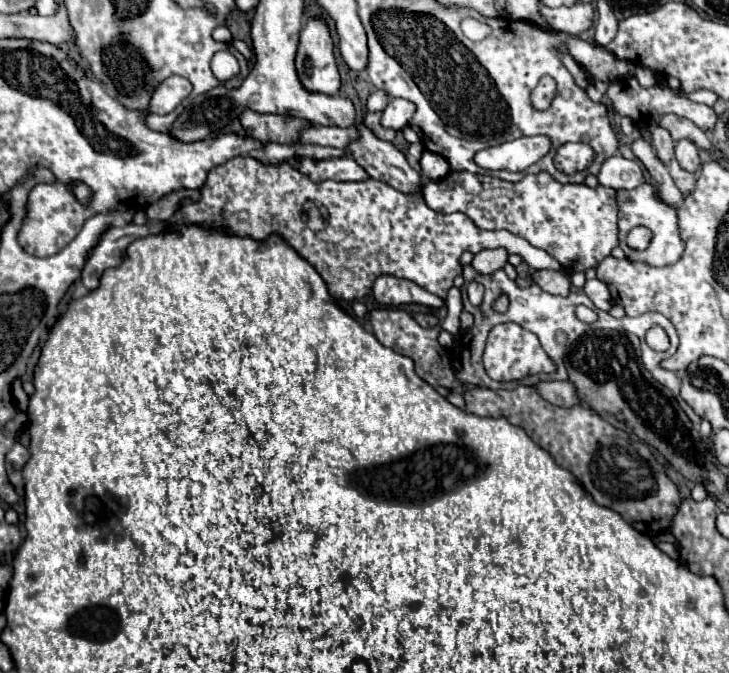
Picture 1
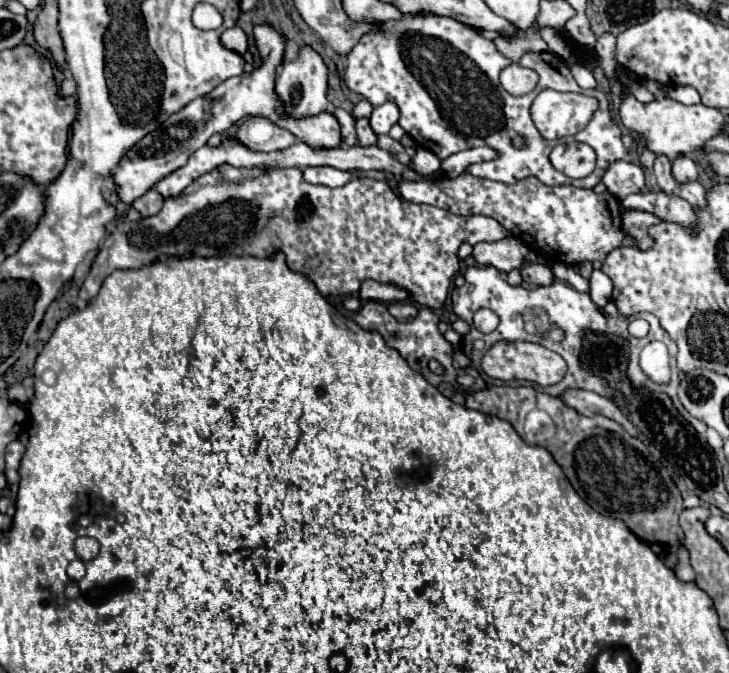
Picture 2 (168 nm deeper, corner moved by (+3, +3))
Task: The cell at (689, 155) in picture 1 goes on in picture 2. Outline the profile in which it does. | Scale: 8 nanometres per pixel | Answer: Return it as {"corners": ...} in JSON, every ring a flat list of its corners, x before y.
{"corners":[[680,155,678,159,672,161,672,175,678,183,688,183,688,181,696,181,698,179,698,167,696,167,696,161,686,157,686,155]]}

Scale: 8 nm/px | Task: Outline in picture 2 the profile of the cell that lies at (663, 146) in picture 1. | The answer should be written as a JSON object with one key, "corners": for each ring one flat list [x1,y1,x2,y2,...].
{"corners":[[658,155,658,157,656,157,654,177,656,177,658,187,660,187,664,193,668,193,668,195,678,193,678,183,676,183,676,179,672,177,672,171,670,171,670,161,668,161,664,155]]}

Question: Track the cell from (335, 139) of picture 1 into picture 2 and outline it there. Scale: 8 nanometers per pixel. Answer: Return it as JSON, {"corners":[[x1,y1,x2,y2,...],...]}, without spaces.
{"corners":[[250,117,246,119,234,137,238,143,248,147,250,151,280,151,296,143,296,137,290,135,290,131,280,129,276,123,264,119,264,117]]}

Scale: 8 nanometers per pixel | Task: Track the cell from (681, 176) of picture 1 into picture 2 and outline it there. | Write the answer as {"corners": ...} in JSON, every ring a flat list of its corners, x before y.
{"corners":[[698,181,680,185,678,195,680,195,682,199,686,199,690,205,698,207,698,209,704,209,704,207,706,207,706,191,704,191,704,187,702,187]]}

